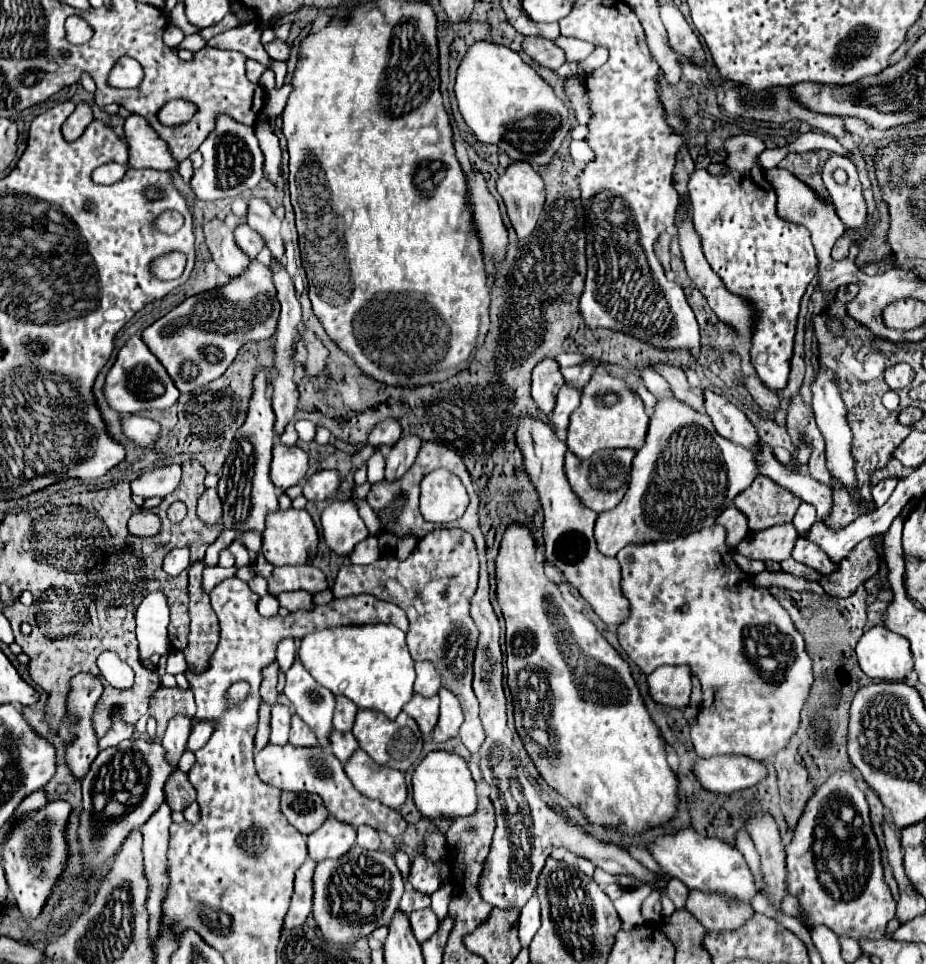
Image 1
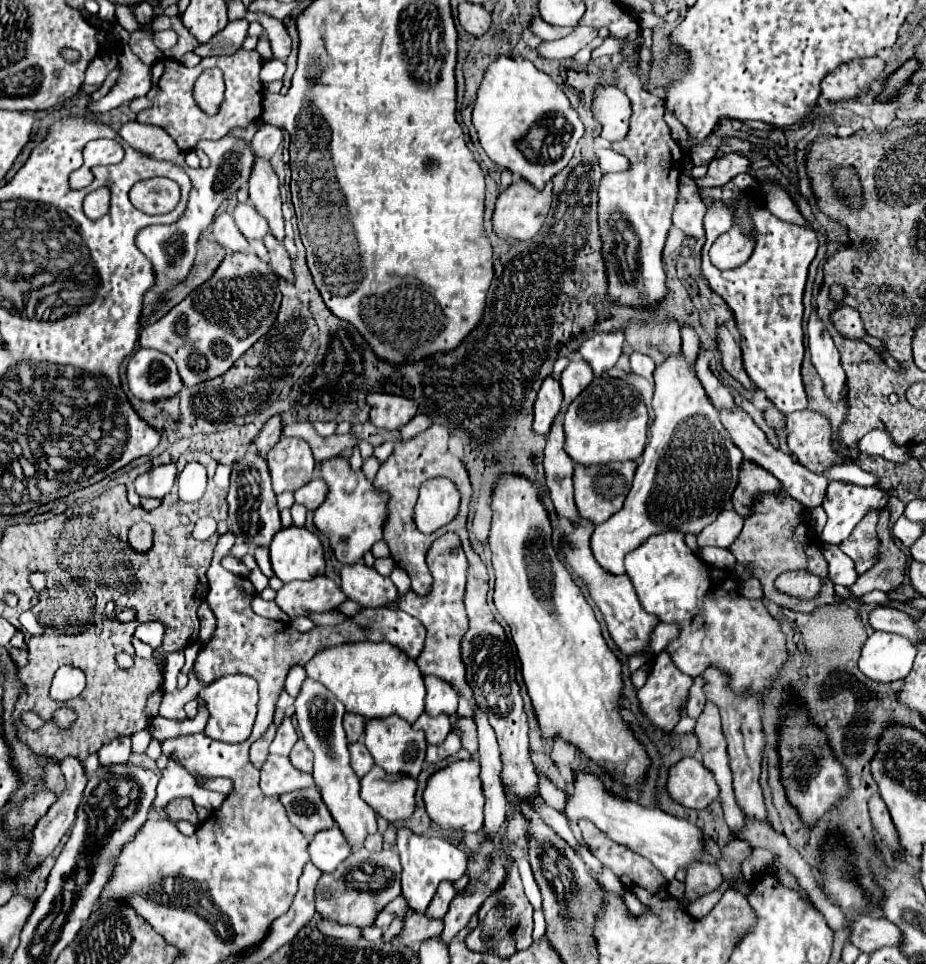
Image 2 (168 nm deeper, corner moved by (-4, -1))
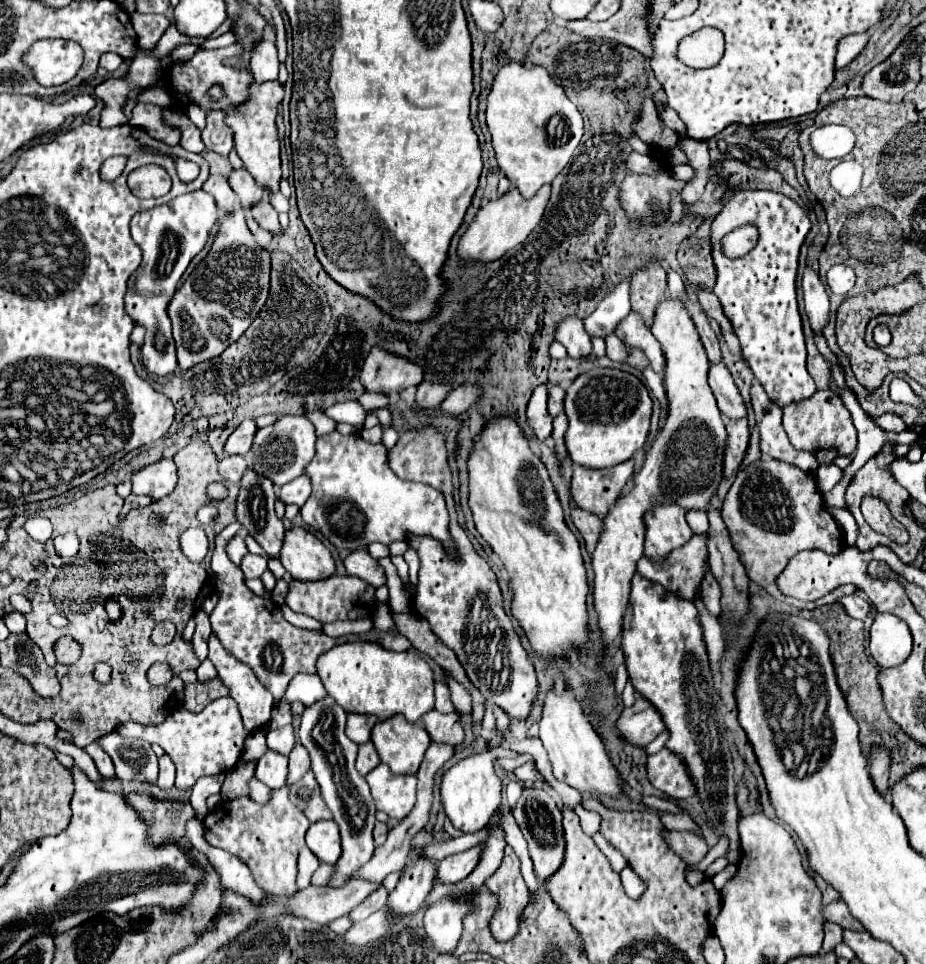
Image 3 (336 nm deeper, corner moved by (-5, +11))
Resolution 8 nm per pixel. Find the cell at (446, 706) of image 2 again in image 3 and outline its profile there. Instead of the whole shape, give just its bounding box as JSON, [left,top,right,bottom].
[434,680,452,712]

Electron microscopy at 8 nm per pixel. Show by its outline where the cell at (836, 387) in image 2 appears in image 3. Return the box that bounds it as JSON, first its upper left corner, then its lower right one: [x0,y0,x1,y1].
[802,268,830,334]

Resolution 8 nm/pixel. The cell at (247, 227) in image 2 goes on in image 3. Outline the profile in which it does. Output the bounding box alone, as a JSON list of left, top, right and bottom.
[228,170,264,210]

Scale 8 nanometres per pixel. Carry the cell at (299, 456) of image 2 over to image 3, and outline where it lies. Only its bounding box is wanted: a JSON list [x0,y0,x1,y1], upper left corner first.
[250,416,316,486]

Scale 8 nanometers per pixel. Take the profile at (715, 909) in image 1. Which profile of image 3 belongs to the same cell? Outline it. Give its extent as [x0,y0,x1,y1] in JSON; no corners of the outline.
[666,830,708,866]

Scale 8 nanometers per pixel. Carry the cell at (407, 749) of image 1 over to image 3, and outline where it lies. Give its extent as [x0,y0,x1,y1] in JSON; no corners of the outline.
[372,714,430,774]

